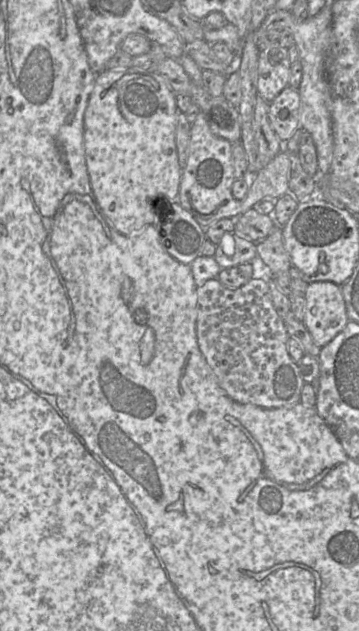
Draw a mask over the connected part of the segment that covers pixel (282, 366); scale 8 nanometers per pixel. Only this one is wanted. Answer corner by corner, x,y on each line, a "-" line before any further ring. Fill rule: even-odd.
218,278
196,289
196,335
202,356
218,386
232,400
262,409
300,404
305,384
287,349
290,336
274,308
268,282
251,278
239,288
225,287

